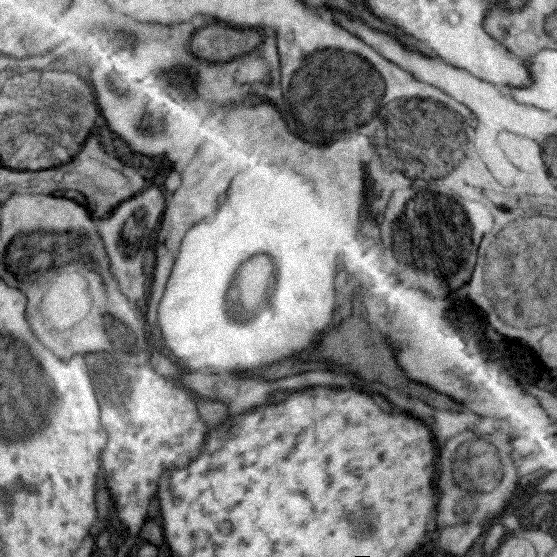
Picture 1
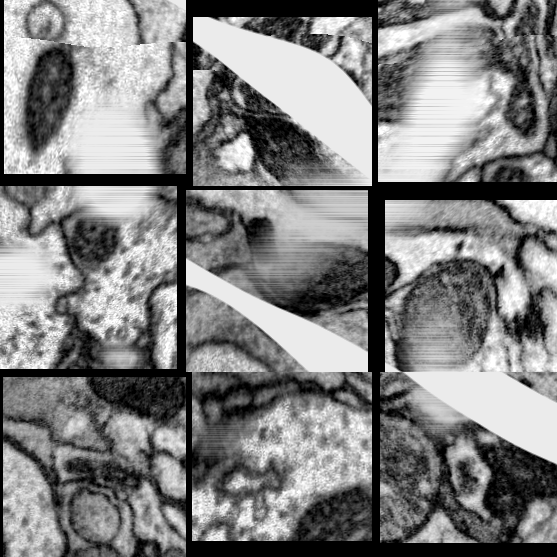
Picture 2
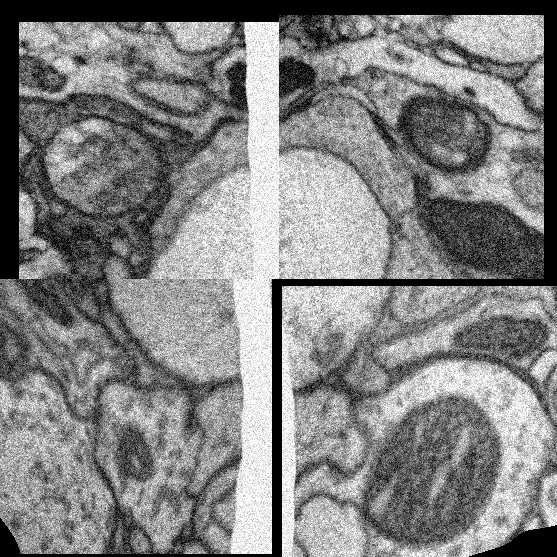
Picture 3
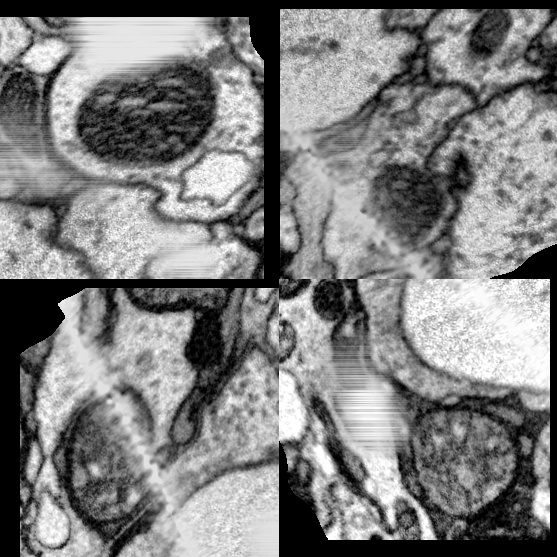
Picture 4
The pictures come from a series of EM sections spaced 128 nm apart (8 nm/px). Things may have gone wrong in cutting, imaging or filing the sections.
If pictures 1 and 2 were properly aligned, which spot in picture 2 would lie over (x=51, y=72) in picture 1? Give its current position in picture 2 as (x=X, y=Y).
(x=389, y=429)

